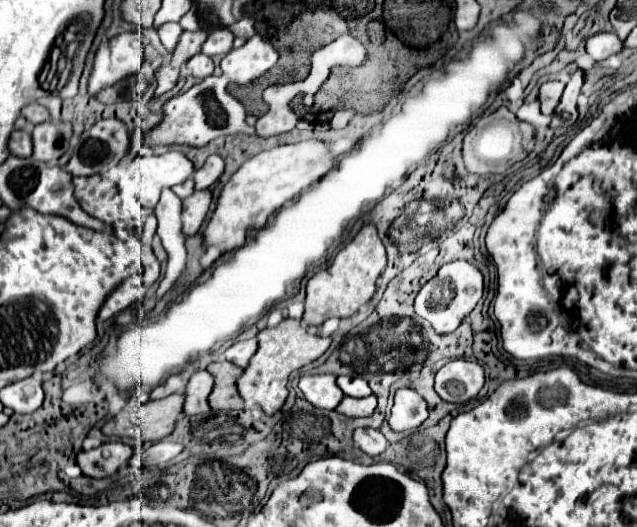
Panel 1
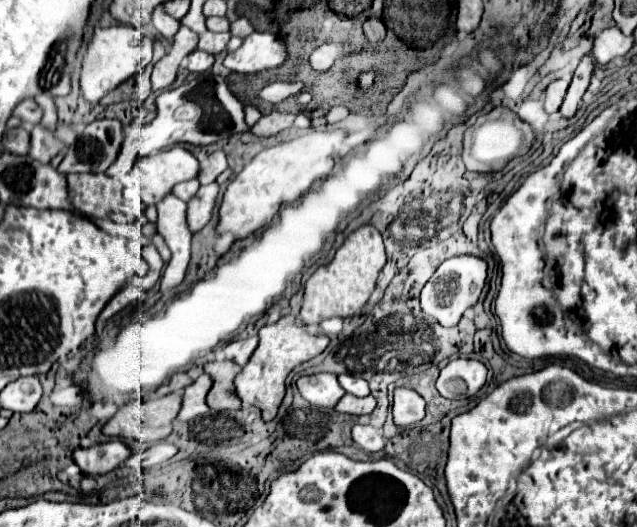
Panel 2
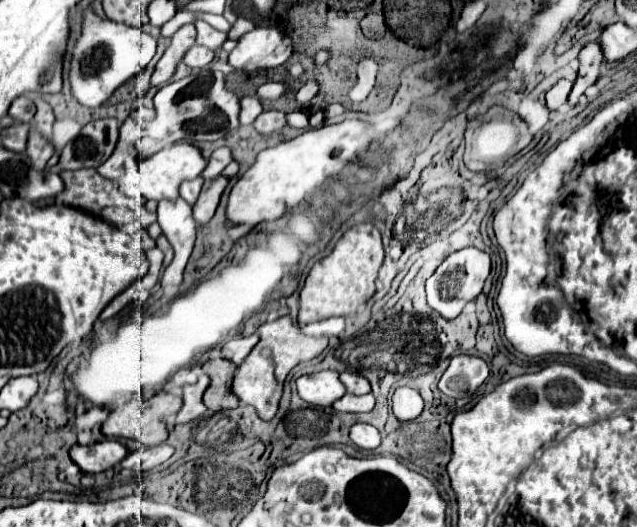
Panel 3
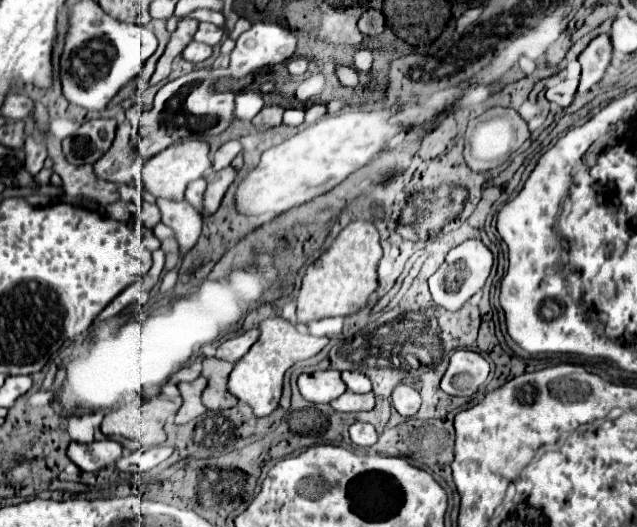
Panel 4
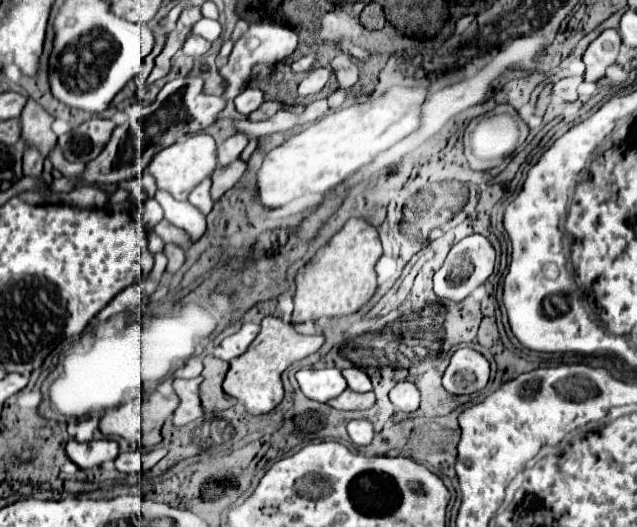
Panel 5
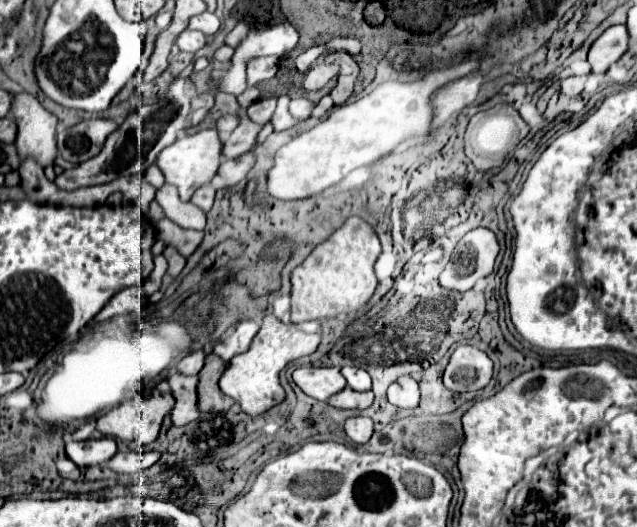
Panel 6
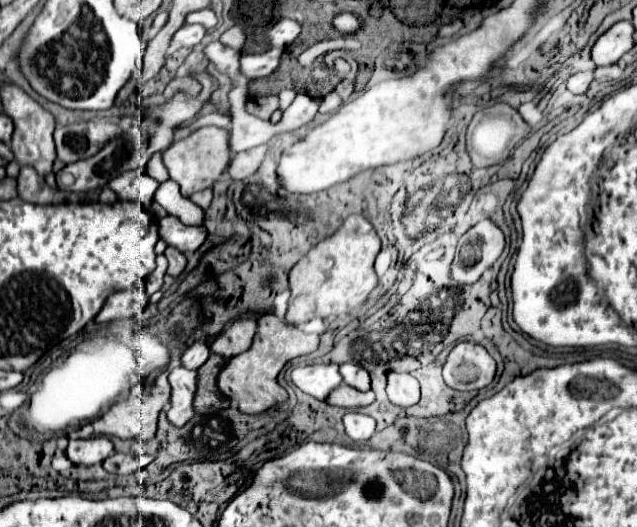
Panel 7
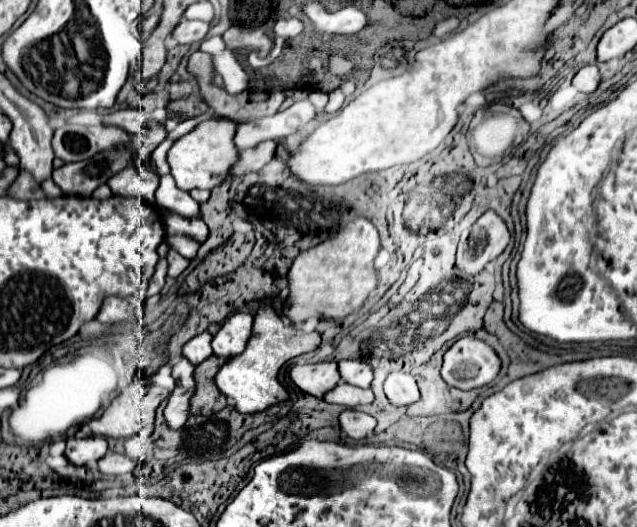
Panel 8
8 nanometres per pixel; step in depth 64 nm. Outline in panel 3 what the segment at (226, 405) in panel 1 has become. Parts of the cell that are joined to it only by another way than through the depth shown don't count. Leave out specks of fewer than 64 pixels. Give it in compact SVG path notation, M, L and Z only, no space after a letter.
M206 360L202 368L210 376L210 386L204 392L206 408L212 412L236 408L238 398L232 394L232 376L236 366L228 360Z

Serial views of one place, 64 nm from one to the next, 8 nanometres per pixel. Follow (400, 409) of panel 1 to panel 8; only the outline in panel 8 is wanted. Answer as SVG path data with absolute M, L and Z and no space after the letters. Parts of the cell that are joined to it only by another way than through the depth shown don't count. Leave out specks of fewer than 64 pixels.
M392 372L384 380L384 392L394 406L410 406L420 398L416 380L406 372Z

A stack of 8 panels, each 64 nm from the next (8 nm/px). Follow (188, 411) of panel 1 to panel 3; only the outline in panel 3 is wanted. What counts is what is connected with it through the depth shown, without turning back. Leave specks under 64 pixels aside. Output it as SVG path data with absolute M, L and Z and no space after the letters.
M202 374L198 378L198 382L186 384L182 388L182 392L184 392L184 406L178 412L178 416L176 416L176 424L186 424L186 422L190 422L190 420L194 420L194 418L198 418L198 416L202 416L206 412L206 406L202 402L202 394L208 388L208 384L210 384L208 376Z

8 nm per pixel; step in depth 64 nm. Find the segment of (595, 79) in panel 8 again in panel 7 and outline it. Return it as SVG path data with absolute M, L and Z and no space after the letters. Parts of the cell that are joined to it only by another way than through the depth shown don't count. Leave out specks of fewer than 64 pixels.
M580 72L580 74L576 74L576 76L570 78L570 84L574 84L574 90L576 90L578 94L584 94L584 92L588 90L590 82L592 82L592 76L586 74L586 72Z

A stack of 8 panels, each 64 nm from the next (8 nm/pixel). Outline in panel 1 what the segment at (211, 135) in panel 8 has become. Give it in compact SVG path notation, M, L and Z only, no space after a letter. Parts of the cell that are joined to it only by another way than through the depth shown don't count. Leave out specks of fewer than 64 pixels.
M168 150L160 156L136 156L136 160L128 164L122 178L118 178L118 188L122 194L130 188L148 210L154 210L164 188L182 184L192 174L194 164L180 150Z

